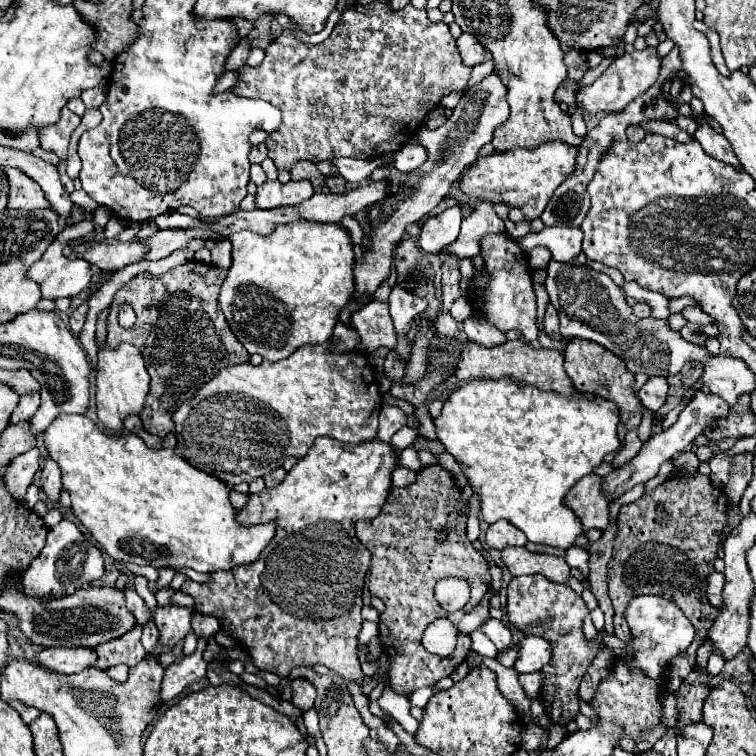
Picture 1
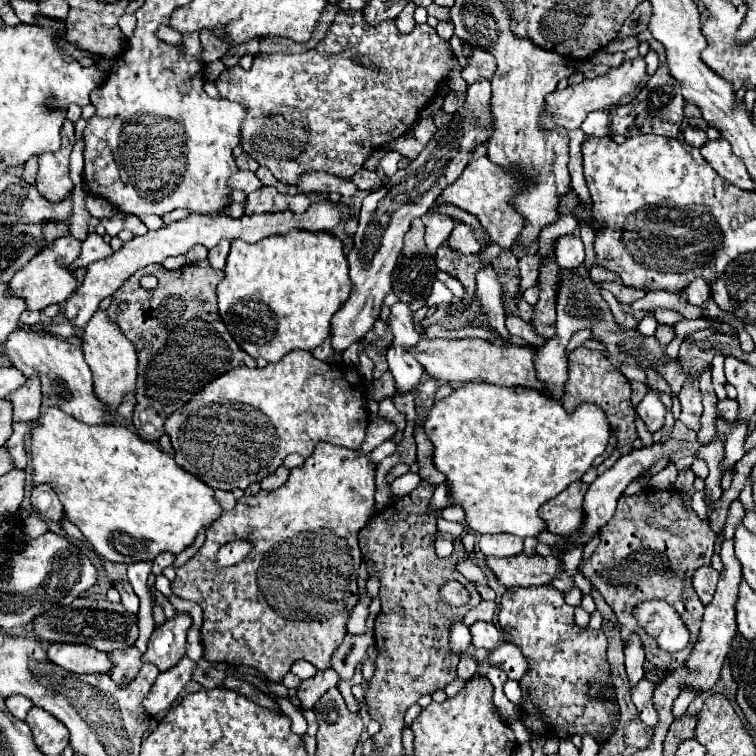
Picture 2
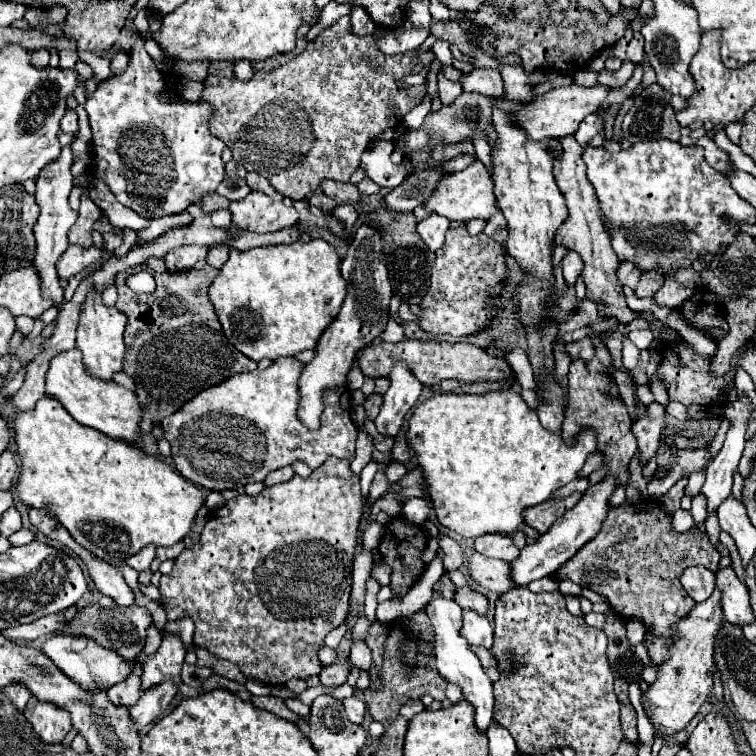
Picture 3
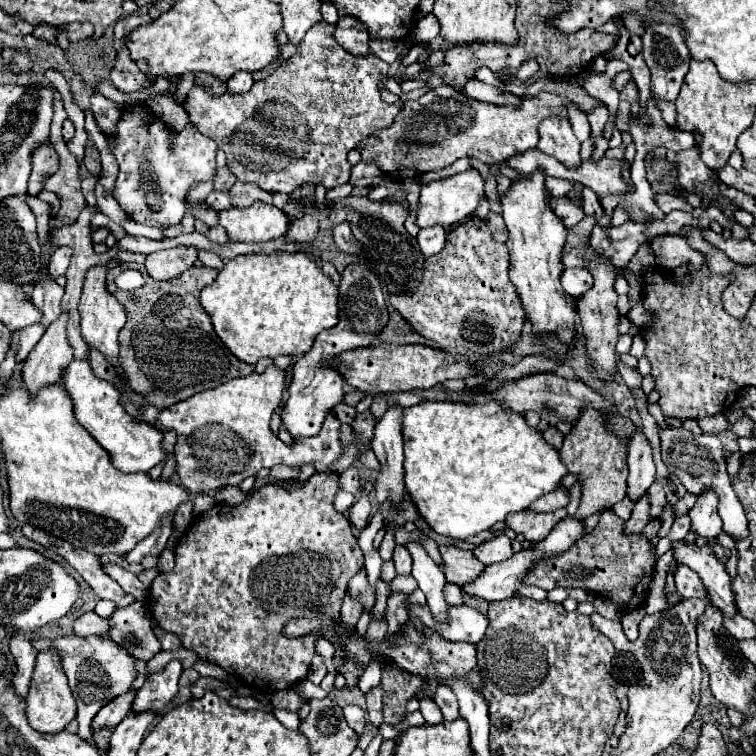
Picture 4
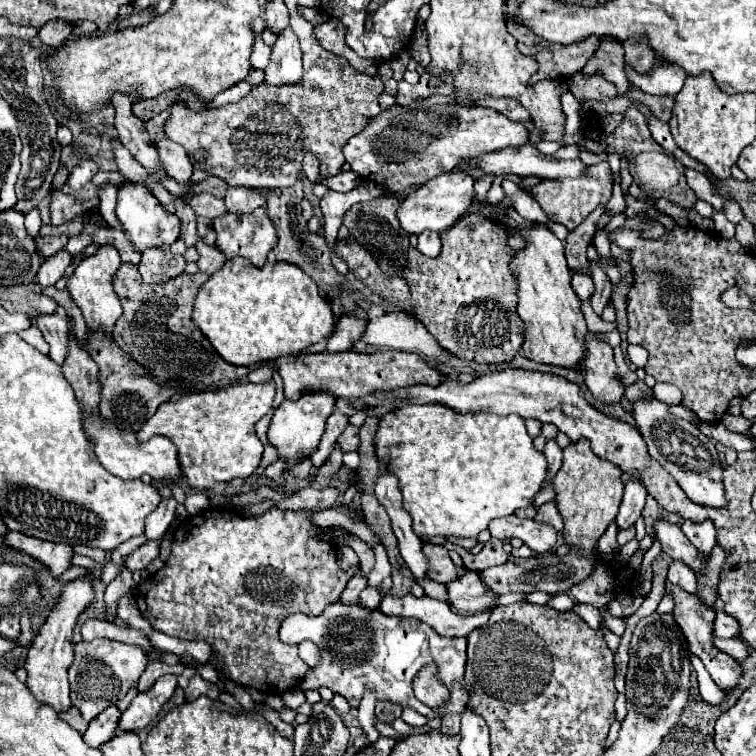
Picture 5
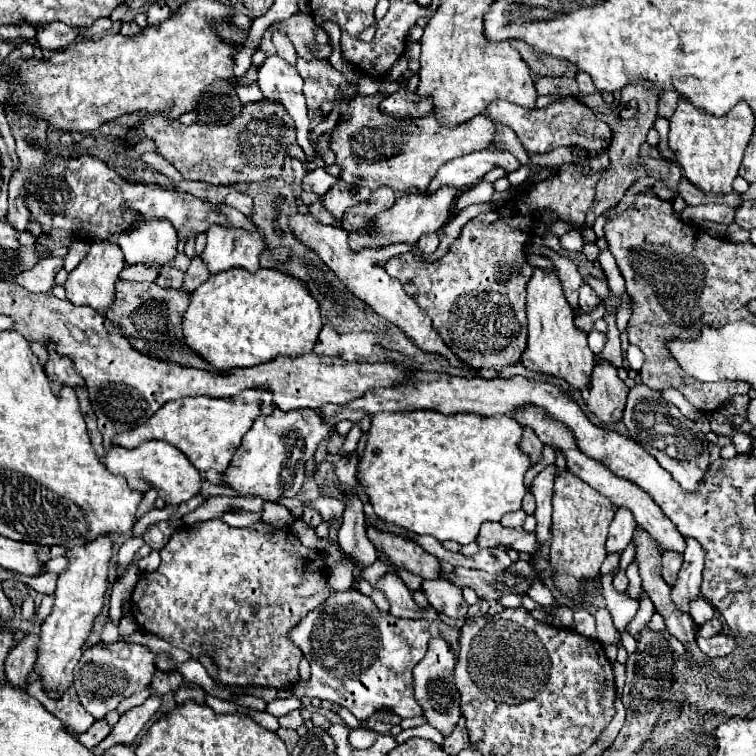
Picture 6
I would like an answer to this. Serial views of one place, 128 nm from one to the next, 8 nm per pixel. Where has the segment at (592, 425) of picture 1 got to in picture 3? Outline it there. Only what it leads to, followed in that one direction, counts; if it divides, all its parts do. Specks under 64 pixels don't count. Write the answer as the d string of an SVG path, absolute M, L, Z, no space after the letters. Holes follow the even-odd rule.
M500 390L500 392L488 392L488 394L482 394L482 396L472 396L472 394L462 394L462 396L456 396L456 394L434 394L432 398L424 400L422 404L418 404L414 408L414 414L412 418L408 420L408 426L410 426L410 432L406 434L408 442L410 442L410 448L414 450L416 454L416 462L420 466L420 470L424 470L424 480L426 480L426 490L428 490L428 498L432 500L432 506L434 506L434 512L436 512L436 518L442 526L454 530L456 534L460 534L462 538L478 538L482 534L494 534L494 532L504 532L504 534L510 534L514 530L518 530L522 526L522 510L528 508L528 506L536 506L538 500L548 500L550 494L554 490L558 490L560 486L572 482L576 476L578 476L578 470L582 468L582 464L586 462L586 458L596 450L596 436L594 432L590 430L584 430L578 438L576 438L576 444L574 446L568 446L564 444L562 436L560 434L552 434L548 430L544 430L540 426L540 420L538 420L538 414L534 410L530 410L526 406L526 402L522 400L522 396L518 392L512 392L512 390Z

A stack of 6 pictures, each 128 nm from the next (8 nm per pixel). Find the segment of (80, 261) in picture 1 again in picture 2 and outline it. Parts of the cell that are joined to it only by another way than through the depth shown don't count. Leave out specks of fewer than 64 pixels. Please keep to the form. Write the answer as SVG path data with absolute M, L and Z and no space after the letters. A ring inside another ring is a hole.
M64 236L64 238L56 240L50 248L46 246L44 250L40 250L24 268L20 268L12 276L12 280L8 284L8 294L22 298L26 302L26 310L44 310L50 304L66 302L78 286L74 280L74 274L68 272L68 264L80 254L80 244L82 242L72 236ZM58 260L64 260L64 266Z

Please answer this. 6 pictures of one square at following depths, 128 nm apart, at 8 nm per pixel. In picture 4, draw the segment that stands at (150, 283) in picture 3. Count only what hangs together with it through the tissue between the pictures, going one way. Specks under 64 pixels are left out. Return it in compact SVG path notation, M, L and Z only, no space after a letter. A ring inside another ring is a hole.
M124 270L118 278L116 278L116 286L120 290L132 290L132 288L140 288L144 284L144 278L138 270Z

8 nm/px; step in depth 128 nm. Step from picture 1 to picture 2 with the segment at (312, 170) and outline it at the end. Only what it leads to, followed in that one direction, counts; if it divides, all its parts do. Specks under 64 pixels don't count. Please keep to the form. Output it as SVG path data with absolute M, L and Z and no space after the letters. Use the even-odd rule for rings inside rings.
M308 172L308 174L304 174L298 188L300 188L298 192L318 194L318 196L324 196L324 192L338 192L342 196L356 194L356 184L354 182L336 178L328 172Z

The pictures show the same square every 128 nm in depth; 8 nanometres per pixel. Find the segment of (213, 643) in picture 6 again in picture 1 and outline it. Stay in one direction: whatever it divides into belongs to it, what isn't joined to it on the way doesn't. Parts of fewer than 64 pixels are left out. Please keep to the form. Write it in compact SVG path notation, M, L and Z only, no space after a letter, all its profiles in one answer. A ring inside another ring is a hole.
M328 436L316 438L308 454L298 460L282 484L250 494L246 506L238 512L236 522L242 526L276 522L276 534L262 550L260 558L248 566L212 572L212 578L202 584L186 580L180 592L190 594L196 600L196 612L218 618L224 632L228 632L228 636L236 636L236 640L246 646L256 668L286 678L296 666L322 664L340 674L344 680L354 680L364 686L366 676L360 670L356 646L362 624L360 596L364 574L370 568L370 552L356 538L354 524L358 520L372 520L380 514L380 508L392 488L394 468L396 452L386 442L370 440L358 446L342 446Z

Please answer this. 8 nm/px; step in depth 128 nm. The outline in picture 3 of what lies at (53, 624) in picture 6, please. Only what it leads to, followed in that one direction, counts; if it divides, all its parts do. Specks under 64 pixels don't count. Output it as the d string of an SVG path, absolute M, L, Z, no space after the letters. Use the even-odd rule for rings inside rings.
M30 698L28 706L24 708L24 716L46 744L62 742L66 732L72 728L72 720L64 708L56 708L56 704L36 698Z

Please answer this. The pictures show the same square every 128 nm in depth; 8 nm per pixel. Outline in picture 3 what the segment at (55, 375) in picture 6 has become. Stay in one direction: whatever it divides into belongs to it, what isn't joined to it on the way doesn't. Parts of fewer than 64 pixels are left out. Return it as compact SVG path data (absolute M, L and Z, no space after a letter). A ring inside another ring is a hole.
M66 146L66 148L62 148L62 154L58 156L56 162L50 162L48 166L42 168L42 172L36 180L36 204L40 206L40 216L38 216L38 222L34 226L34 236L36 236L34 268L40 274L40 292L42 292L42 296L52 300L56 308L60 308L60 304L64 302L62 286L60 286L58 274L56 274L56 260L68 248L68 230L78 218L78 214L68 204L68 194L74 186L72 184L72 174L70 174L72 162L74 162L72 150L70 150L70 146Z

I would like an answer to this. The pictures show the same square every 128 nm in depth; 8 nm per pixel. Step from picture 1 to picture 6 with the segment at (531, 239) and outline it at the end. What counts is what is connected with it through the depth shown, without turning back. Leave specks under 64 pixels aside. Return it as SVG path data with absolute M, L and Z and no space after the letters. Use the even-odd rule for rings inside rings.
M582 284L580 288L580 298L578 298L578 306L580 306L580 312L592 312L596 306L602 304L602 298L588 286L588 284Z

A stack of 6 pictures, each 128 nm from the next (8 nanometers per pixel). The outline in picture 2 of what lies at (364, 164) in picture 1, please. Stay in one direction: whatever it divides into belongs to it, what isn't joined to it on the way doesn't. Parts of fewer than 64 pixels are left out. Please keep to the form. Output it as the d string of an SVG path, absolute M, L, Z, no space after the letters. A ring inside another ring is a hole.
M388 150L380 162L380 172L392 176L398 170L398 160L402 158L402 154L398 150Z

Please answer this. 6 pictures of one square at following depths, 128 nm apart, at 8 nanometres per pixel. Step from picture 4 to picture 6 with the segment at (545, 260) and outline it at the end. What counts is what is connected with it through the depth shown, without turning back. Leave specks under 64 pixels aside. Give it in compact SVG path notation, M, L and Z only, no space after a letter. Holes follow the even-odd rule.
M534 268L534 276L528 282L528 346L522 354L522 362L528 370L550 374L566 380L580 392L590 386L590 374L594 370L594 354L588 348L586 334L574 328L574 312L566 302L562 284L552 272L542 272Z

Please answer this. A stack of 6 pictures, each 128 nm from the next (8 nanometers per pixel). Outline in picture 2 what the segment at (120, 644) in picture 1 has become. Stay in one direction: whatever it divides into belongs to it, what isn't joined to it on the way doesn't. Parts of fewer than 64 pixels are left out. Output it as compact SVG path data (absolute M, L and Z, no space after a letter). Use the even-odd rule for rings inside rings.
M136 646L132 648L124 648L124 650L116 650L110 654L110 658L114 660L114 668L112 668L112 680L116 680L116 684L128 684L128 680L134 680L140 672L142 666L142 654L136 650Z

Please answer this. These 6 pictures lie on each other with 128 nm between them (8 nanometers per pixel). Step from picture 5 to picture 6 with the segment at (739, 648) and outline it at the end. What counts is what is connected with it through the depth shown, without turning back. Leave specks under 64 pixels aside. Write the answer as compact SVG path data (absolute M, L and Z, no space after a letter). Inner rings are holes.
M718 632L712 638L698 636L696 644L708 658L720 658L720 656L728 656L736 648L736 638L730 632Z

